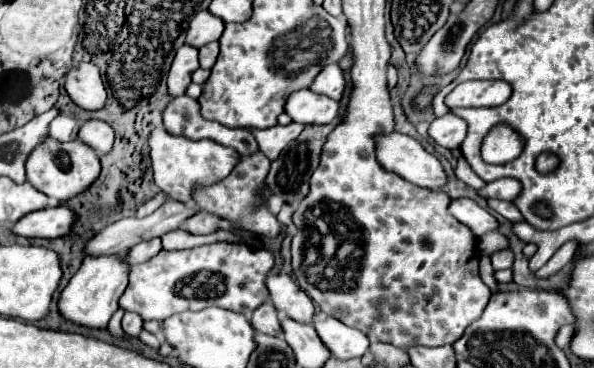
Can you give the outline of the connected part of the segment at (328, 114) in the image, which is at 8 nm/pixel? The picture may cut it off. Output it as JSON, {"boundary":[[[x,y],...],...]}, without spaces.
{"boundary":[[[311,89],[291,93],[287,99],[287,115],[303,125],[329,125],[339,119],[339,101],[317,95]]]}

